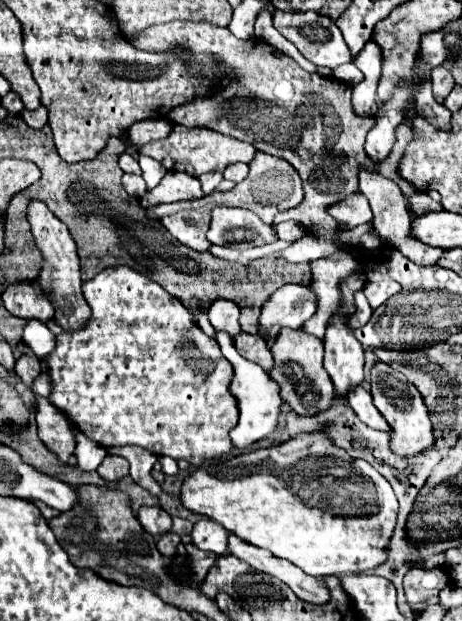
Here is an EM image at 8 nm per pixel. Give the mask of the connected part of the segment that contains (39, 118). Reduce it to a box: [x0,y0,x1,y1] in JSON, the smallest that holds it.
[21,107,47,129]

